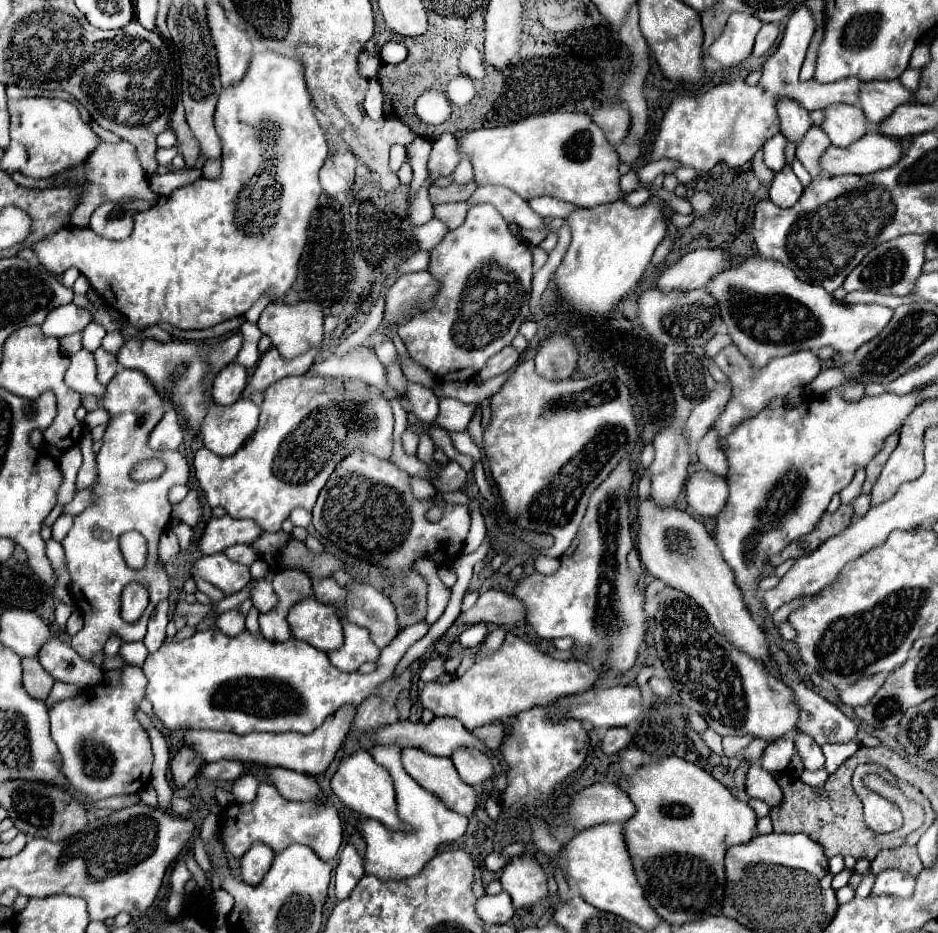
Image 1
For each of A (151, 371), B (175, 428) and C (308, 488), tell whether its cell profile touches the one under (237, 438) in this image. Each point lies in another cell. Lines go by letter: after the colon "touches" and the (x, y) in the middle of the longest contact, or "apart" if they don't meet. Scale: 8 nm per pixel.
A: touches (204, 419)
B: apart
C: touches (241, 444)

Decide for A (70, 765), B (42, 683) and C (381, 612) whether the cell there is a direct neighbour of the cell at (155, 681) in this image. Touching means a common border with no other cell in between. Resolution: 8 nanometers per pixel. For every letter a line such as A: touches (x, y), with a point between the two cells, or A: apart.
A: touches (147, 681)
B: apart
C: touches (391, 640)

